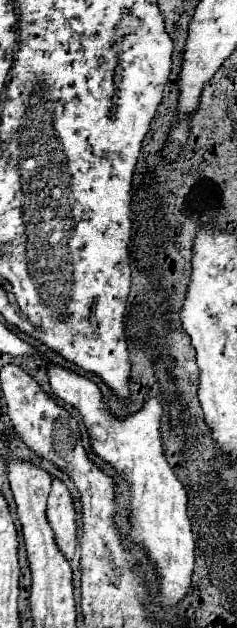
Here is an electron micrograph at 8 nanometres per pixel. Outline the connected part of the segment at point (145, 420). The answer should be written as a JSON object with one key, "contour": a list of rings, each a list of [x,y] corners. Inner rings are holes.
{"contour":[[[42,356],[42,362],[46,364],[50,386],[56,396],[60,396],[64,402],[72,404],[80,410],[82,420],[90,434],[90,444],[94,452],[110,462],[132,486],[132,500],[130,500],[130,522],[132,532],[130,536],[142,544],[150,556],[150,560],[156,564],[156,572],[160,576],[160,594],[166,598],[162,600],[164,606],[172,606],[178,600],[182,600],[190,586],[190,576],[194,568],[194,538],[190,530],[190,518],[186,510],[186,490],[174,470],[170,468],[164,444],[160,436],[160,424],[162,424],[162,404],[156,396],[152,396],[150,390],[146,390],[146,398],[142,408],[136,414],[128,416],[116,416],[106,408],[106,400],[98,388],[98,384],[78,372],[66,370],[54,362],[50,362],[46,356]]]}

